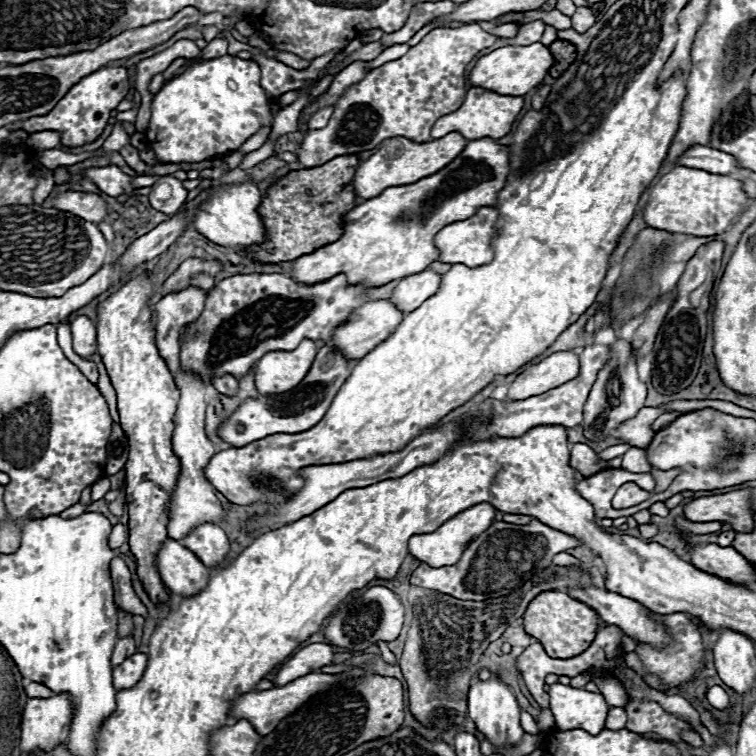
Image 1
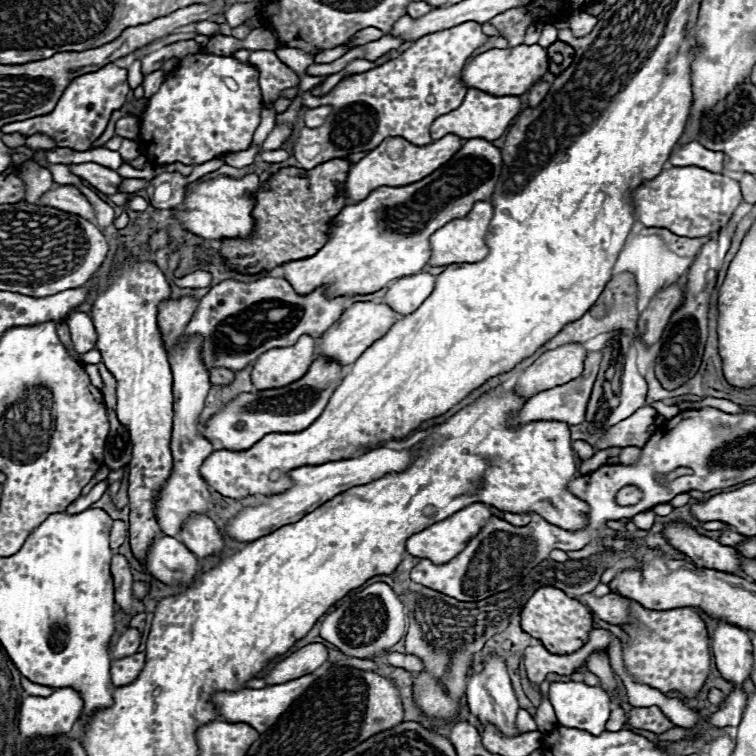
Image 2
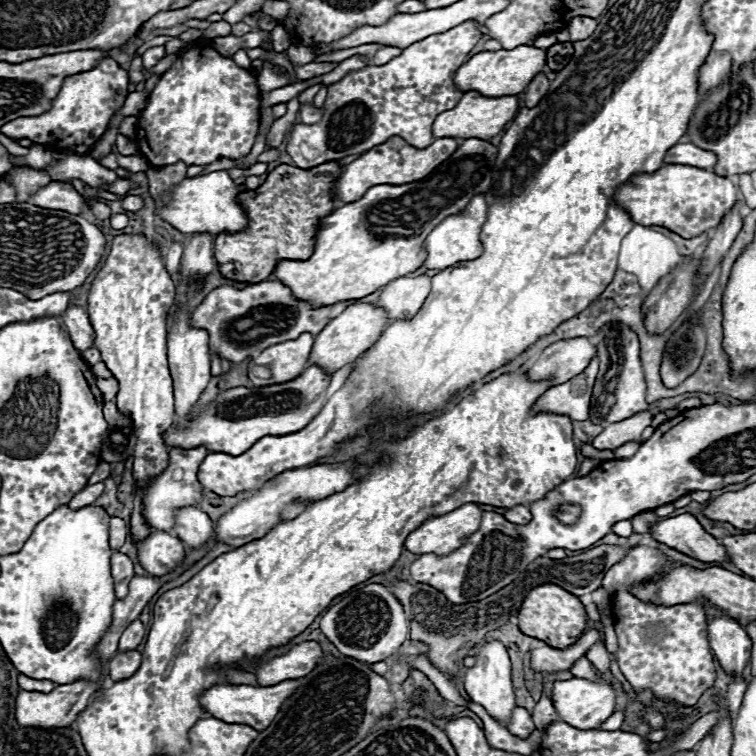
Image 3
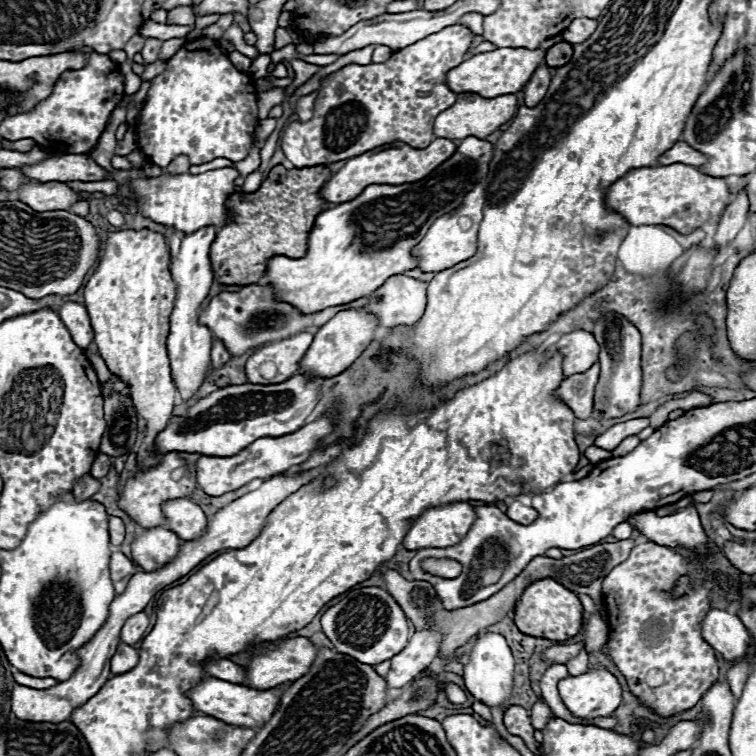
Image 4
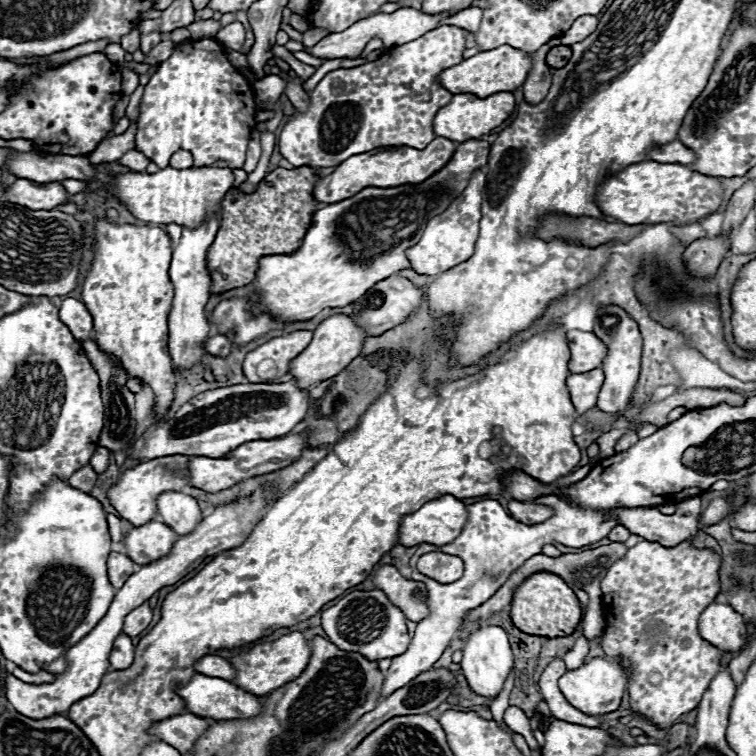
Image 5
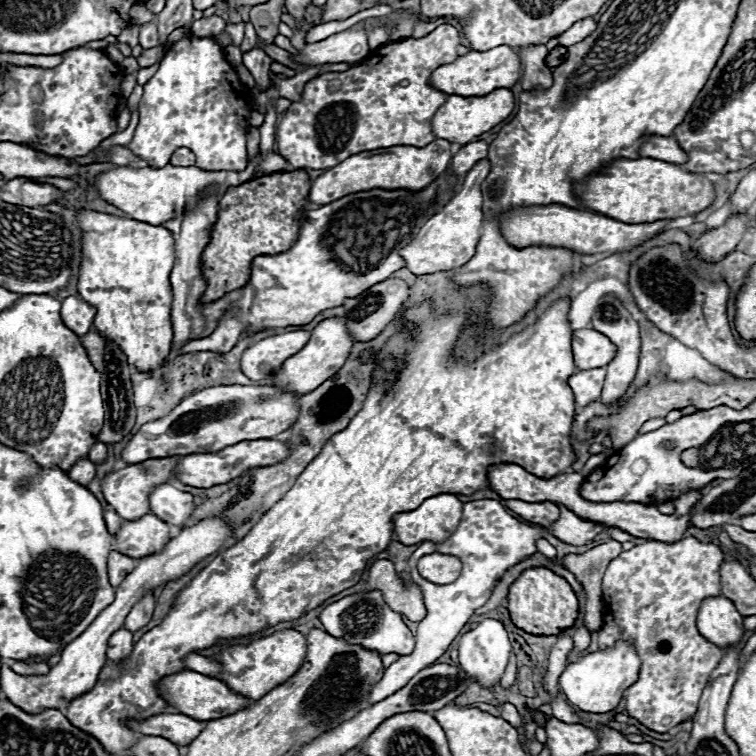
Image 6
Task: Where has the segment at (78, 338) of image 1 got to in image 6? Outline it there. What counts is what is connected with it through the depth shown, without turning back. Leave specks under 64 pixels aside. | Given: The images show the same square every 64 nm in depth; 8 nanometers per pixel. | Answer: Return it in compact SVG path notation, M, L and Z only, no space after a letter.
M68 296L62 302L60 316L62 316L64 324L70 330L74 330L74 334L78 334L78 336L84 336L84 334L88 334L92 330L94 308L88 302L84 302L82 298L78 298L78 296Z

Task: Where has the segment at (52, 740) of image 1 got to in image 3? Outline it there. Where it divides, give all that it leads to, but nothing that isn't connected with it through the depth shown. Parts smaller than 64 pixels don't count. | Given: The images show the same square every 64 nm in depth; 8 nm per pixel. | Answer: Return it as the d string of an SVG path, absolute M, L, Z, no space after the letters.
M78 680L78 682L72 682L72 684L56 686L48 694L20 690L18 702L16 702L16 720L18 720L20 728L42 728L42 730L68 728L78 718L78 714L88 706L90 696L94 694L96 688L98 688L98 684L92 684L92 682L86 682L86 680Z

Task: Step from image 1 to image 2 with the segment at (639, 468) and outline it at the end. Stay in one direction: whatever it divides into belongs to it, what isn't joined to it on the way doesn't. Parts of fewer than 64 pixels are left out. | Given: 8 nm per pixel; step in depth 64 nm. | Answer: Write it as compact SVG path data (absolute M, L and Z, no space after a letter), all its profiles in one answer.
M626 446L626 448L622 448L622 452L620 452L618 458L620 458L620 464L632 466L632 464L638 462L638 458L640 458L640 450L634 448L634 446Z

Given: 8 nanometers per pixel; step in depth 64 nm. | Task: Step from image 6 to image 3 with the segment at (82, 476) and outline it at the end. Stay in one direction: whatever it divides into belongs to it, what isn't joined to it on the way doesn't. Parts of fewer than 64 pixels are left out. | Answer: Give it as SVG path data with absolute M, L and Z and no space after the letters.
M98 482L98 484L94 484L94 486L82 488L82 490L72 498L72 502L68 504L68 508L70 508L70 510L78 510L78 508L84 508L84 506L90 506L90 504L102 494L102 490L104 490L104 482Z

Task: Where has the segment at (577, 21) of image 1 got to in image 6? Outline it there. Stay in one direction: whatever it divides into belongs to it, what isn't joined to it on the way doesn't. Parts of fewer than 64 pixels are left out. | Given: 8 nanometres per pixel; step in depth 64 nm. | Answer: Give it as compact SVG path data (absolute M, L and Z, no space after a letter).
M592 16L574 22L574 24L570 26L570 30L566 30L564 34L558 36L560 46L572 46L572 44L576 44L576 42L582 42L582 38L590 36L590 34L596 30L596 24L598 24L598 22L596 22Z

